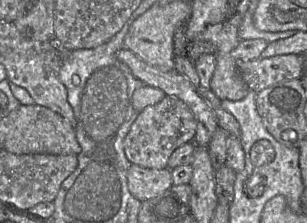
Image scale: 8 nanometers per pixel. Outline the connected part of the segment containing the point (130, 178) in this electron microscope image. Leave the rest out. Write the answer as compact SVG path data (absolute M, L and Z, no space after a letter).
M131 164L127 171L127 184L130 193L143 202L171 188L173 185L171 170L149 169Z

